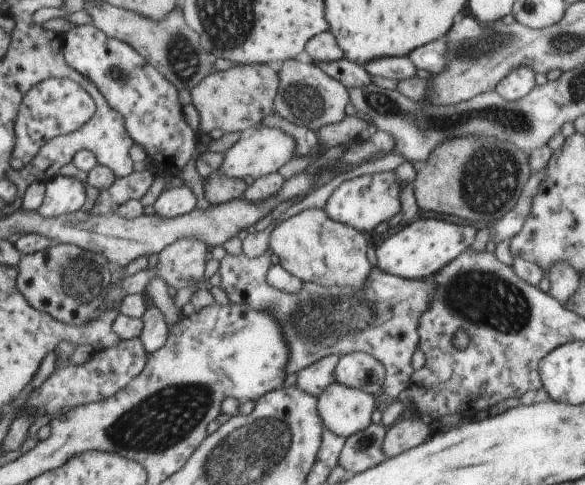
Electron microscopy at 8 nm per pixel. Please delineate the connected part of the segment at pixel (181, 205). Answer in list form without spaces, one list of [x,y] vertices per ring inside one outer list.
[[[183,185],[164,189],[154,203],[155,213],[163,219],[171,219],[191,213],[197,204],[193,191]]]

